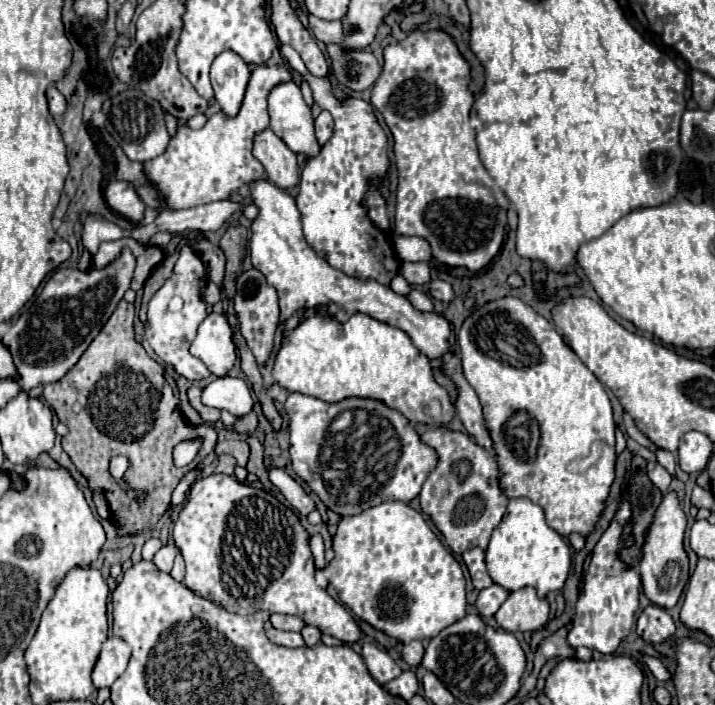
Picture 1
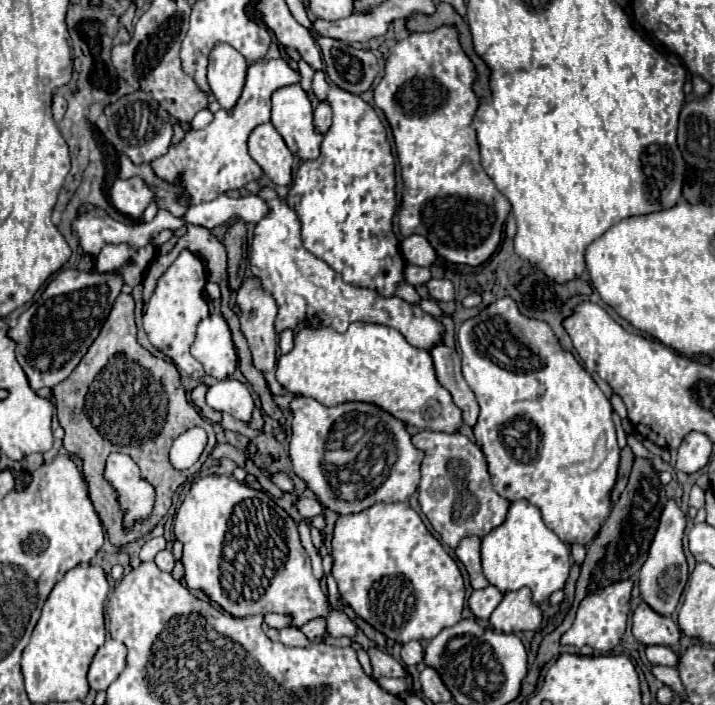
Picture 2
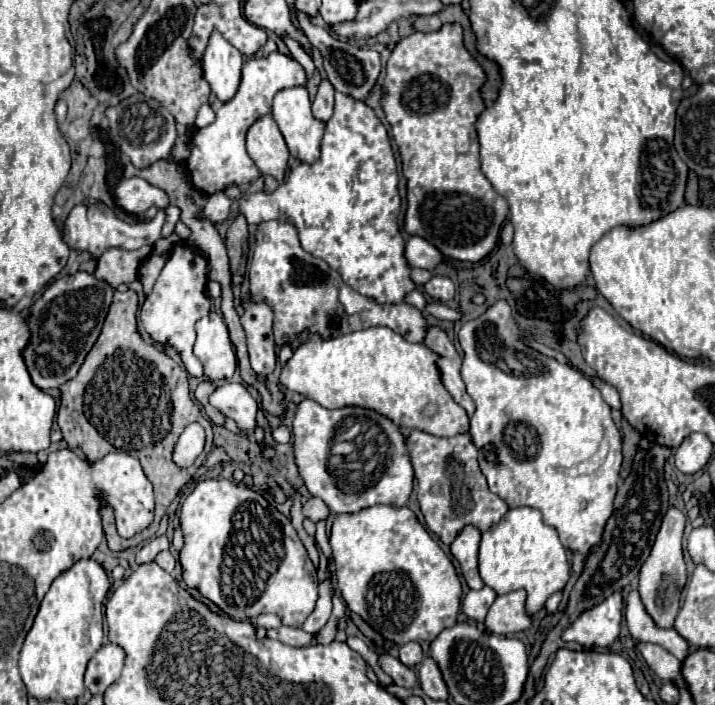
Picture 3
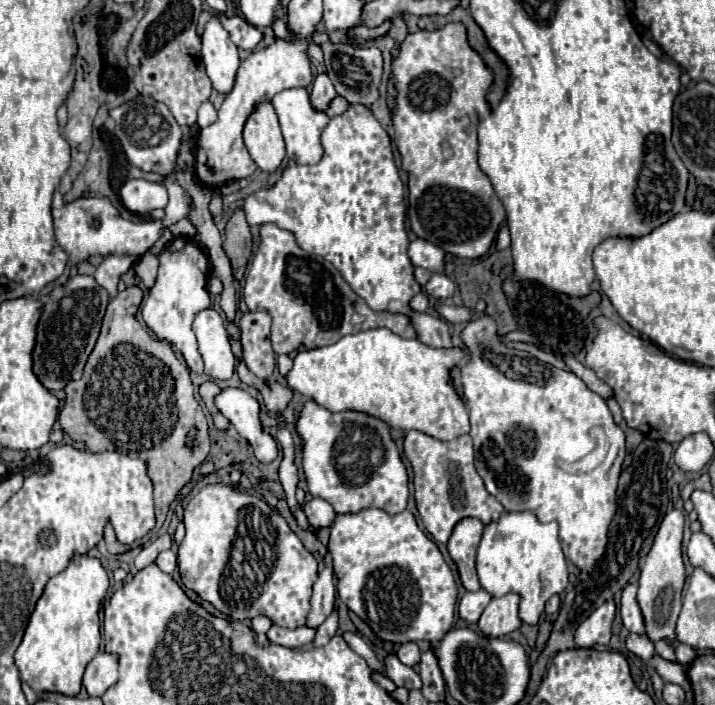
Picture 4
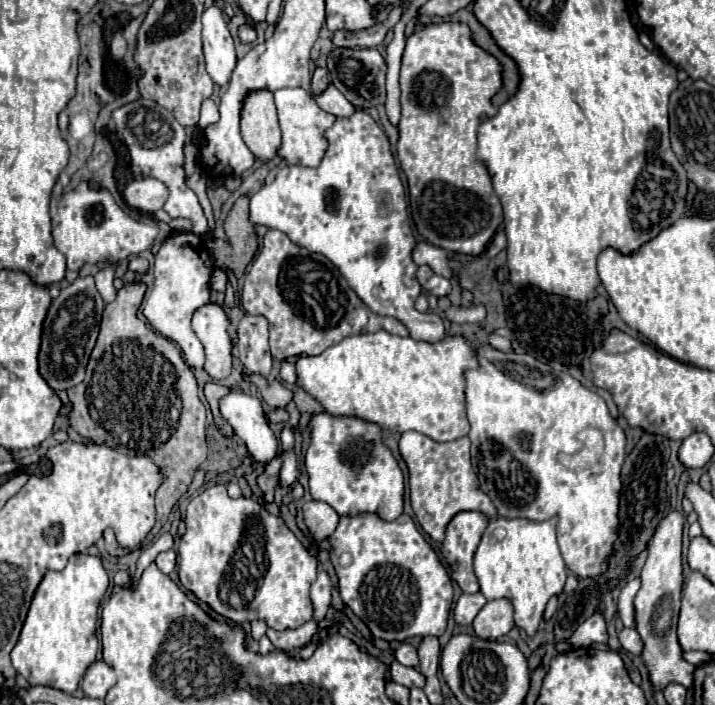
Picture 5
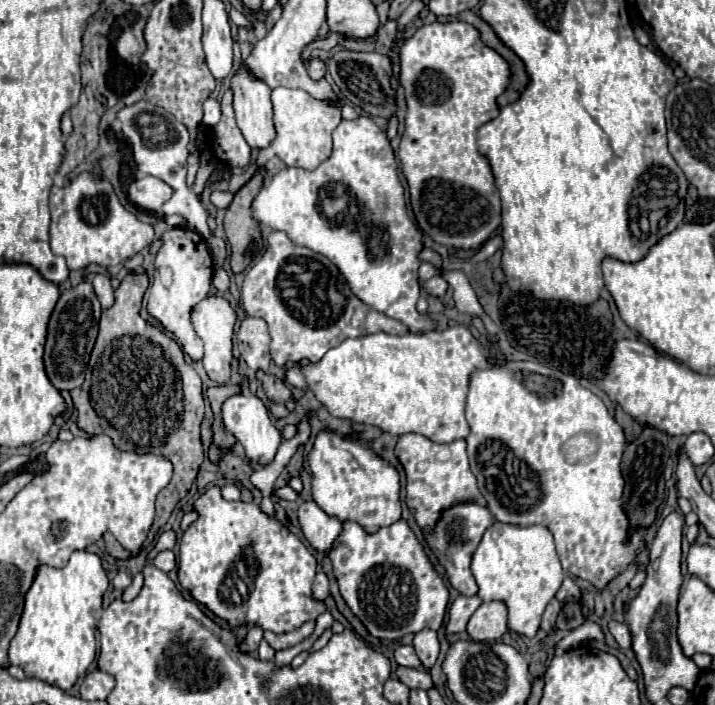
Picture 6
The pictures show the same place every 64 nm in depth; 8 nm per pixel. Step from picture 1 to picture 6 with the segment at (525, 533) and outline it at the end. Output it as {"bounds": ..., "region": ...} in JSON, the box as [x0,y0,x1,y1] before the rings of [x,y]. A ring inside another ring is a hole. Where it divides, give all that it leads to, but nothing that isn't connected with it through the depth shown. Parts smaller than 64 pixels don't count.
{"bounds":[472,522,564,638],"region":[[[494,522],[472,556],[472,574],[478,584],[482,602],[500,600],[508,608],[508,630],[534,638],[546,604],[558,592],[564,572],[554,550],[554,540],[544,526],[512,526]]]}

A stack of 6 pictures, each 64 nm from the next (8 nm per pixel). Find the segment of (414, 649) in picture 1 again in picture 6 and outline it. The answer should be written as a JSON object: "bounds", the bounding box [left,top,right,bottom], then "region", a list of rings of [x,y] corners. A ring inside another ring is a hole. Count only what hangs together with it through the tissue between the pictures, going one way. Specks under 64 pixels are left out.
{"bounds":[394,646,420,668],"region":[[[398,646],[394,650],[394,658],[400,666],[406,666],[406,668],[420,668],[420,658],[416,656],[414,648],[412,646]]]}

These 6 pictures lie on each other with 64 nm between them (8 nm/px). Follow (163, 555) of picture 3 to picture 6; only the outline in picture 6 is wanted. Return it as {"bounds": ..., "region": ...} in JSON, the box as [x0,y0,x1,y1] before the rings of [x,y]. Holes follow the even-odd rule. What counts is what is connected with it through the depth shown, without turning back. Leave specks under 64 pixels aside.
{"bounds":[152,550,176,572],"region":[[[164,550],[164,552],[158,552],[156,558],[152,560],[152,564],[156,568],[160,568],[162,572],[170,572],[174,566],[176,566],[176,560],[174,560],[174,552],[172,550]]]}

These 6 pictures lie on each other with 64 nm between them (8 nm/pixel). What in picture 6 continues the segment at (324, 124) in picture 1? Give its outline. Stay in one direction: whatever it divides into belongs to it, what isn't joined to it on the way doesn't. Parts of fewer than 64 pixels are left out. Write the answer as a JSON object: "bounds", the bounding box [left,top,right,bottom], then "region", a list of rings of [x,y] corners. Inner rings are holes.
{"bounds":[308,56,326,80],"region":[[[312,56],[308,60],[308,74],[310,74],[312,80],[318,80],[318,78],[322,78],[326,74],[326,66],[318,56]]]}

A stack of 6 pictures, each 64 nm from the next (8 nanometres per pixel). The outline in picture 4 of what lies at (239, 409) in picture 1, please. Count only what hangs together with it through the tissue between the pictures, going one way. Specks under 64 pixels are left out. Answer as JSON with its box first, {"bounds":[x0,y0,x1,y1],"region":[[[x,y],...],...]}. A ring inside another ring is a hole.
{"bounds":[216,388,278,462],"region":[[[224,388],[216,396],[218,410],[230,420],[236,432],[248,440],[260,462],[272,462],[278,456],[278,444],[262,426],[260,404],[240,388]]]}

